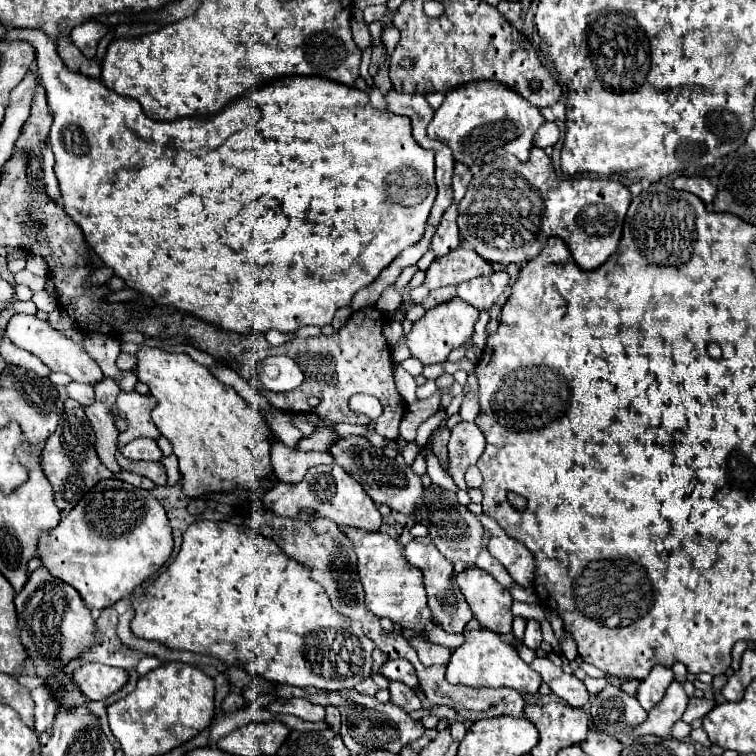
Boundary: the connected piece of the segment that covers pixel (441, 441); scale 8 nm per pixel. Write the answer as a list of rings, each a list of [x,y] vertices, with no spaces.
[[[443,429],[441,433],[433,435],[433,453],[447,471],[447,441],[449,441],[449,429]]]

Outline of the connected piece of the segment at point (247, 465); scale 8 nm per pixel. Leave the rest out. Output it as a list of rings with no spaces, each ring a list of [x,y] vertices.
[[[143,345],[135,357],[135,375],[157,399],[151,417],[157,431],[173,445],[187,497],[233,489],[235,485],[259,487],[267,483],[267,475],[271,473],[271,441],[265,421],[255,407],[245,403],[235,389],[219,383],[209,369],[185,353],[169,353]]]

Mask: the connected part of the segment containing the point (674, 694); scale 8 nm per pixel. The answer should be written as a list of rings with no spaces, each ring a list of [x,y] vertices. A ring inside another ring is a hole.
[[[673,681],[667,687],[667,695],[649,711],[649,717],[643,725],[635,727],[629,733],[619,733],[617,739],[621,743],[629,743],[633,739],[639,739],[643,735],[657,735],[657,737],[669,737],[671,725],[681,719],[687,707],[687,693],[679,681]]]

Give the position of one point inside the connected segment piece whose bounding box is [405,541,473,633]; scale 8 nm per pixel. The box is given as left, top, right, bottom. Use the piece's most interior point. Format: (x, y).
(449, 609)

